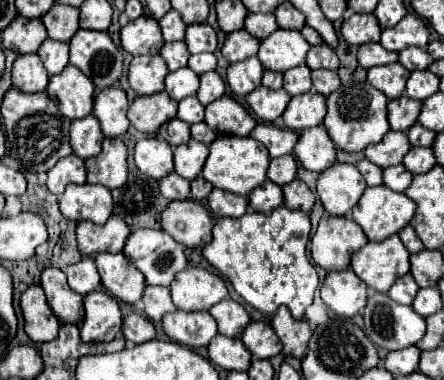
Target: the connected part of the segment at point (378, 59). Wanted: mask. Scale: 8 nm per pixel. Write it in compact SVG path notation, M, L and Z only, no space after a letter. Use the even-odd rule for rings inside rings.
M380 43L360 45L360 49L358 49L358 63L364 69L376 67L376 65L388 65L388 63L396 63L396 61L398 61L398 53L386 51Z

